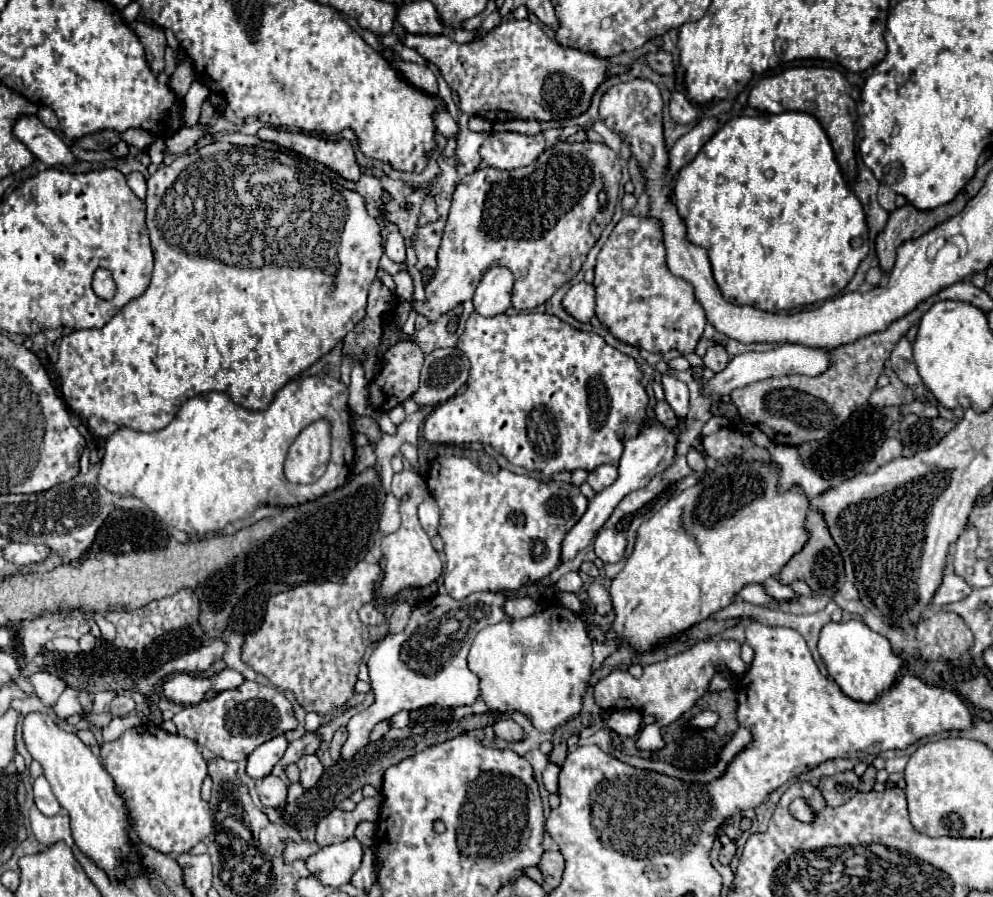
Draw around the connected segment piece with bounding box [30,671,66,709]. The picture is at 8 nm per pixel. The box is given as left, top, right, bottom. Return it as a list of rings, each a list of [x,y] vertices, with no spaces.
[[[42,671],[42,673],[36,673],[36,675],[30,675],[30,683],[32,683],[32,687],[34,687],[38,699],[40,699],[48,709],[54,707],[54,703],[56,703],[58,697],[60,697],[60,693],[66,689],[66,685],[64,685],[62,679],[54,677],[54,675],[50,675],[50,673],[44,673],[44,671]]]

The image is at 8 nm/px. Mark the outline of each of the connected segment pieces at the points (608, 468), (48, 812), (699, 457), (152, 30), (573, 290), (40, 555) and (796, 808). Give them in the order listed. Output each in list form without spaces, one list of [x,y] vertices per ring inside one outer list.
[[[600,465],[598,469],[588,473],[588,483],[598,493],[598,491],[606,489],[608,485],[612,485],[616,481],[616,477],[618,477],[618,473],[616,473],[614,465]]]
[[[40,775],[34,781],[34,791],[32,793],[34,793],[34,803],[40,809],[40,813],[44,813],[46,817],[54,817],[54,815],[60,813],[60,803],[54,797],[54,793],[50,789],[50,783],[46,781],[44,775]]]
[[[692,449],[692,451],[688,453],[688,465],[690,465],[690,469],[694,469],[696,473],[704,473],[704,471],[708,469],[708,465],[706,465],[706,461],[704,461],[704,455],[702,455],[700,451],[696,451],[696,449]]]
[[[144,21],[130,23],[130,29],[134,29],[134,33],[140,37],[152,71],[160,73],[164,69],[164,49],[166,49],[164,29],[158,25],[152,25],[152,23],[144,23]]]
[[[580,281],[574,287],[570,287],[562,299],[562,307],[576,321],[590,321],[594,317],[594,285]]]
[[[10,543],[4,549],[6,559],[14,561],[16,565],[28,565],[34,561],[42,561],[48,555],[48,549],[44,545],[32,545],[32,543]]]
[[[794,799],[790,803],[790,815],[802,823],[814,823],[816,821],[816,813],[810,807],[810,803],[806,799]]]

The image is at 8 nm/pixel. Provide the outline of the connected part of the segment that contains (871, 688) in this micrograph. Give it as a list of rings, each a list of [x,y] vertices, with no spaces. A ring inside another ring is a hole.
[[[860,619],[824,625],[818,639],[818,653],[842,693],[862,703],[878,701],[882,693],[890,691],[896,685],[898,675],[906,667],[906,661],[892,651],[890,641],[866,627]]]

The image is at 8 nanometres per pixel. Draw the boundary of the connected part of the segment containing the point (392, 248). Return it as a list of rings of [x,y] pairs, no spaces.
[[[388,225],[390,233],[388,233],[388,239],[386,239],[386,255],[398,263],[400,267],[404,267],[406,263],[406,247],[404,247],[404,241],[402,237],[398,235],[398,229],[394,225]]]

